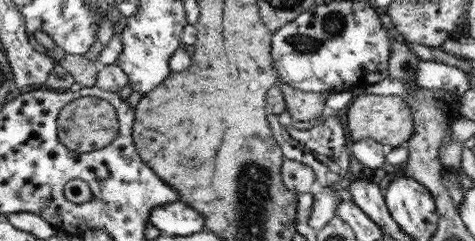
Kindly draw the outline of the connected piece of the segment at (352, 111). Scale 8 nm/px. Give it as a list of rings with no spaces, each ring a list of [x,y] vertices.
[[[361,94],[350,103],[347,119],[347,127],[355,143],[361,139],[373,139],[387,149],[392,149],[404,146],[415,132],[411,108],[401,95]]]

